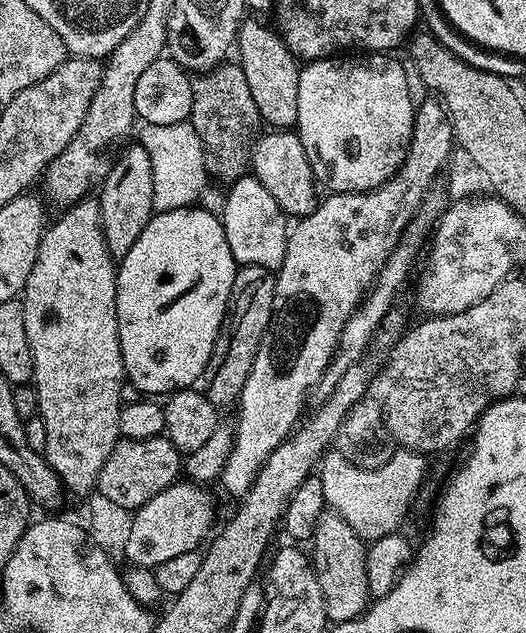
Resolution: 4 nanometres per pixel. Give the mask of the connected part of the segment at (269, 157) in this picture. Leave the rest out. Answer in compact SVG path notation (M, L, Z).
M271 128L260 133L251 148L250 169L253 177L265 184L265 192L269 192L273 200L277 200L284 214L302 216L315 211L317 183L298 133L287 128Z

